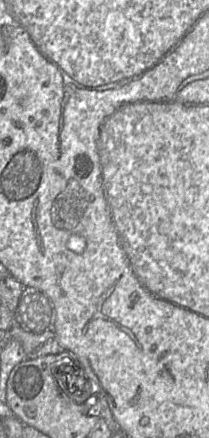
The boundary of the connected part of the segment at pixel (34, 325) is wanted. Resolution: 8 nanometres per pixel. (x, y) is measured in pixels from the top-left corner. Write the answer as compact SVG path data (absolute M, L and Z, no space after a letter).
M25 287L17 307L16 316L26 331L41 334L52 329L54 307L49 297L33 287Z

